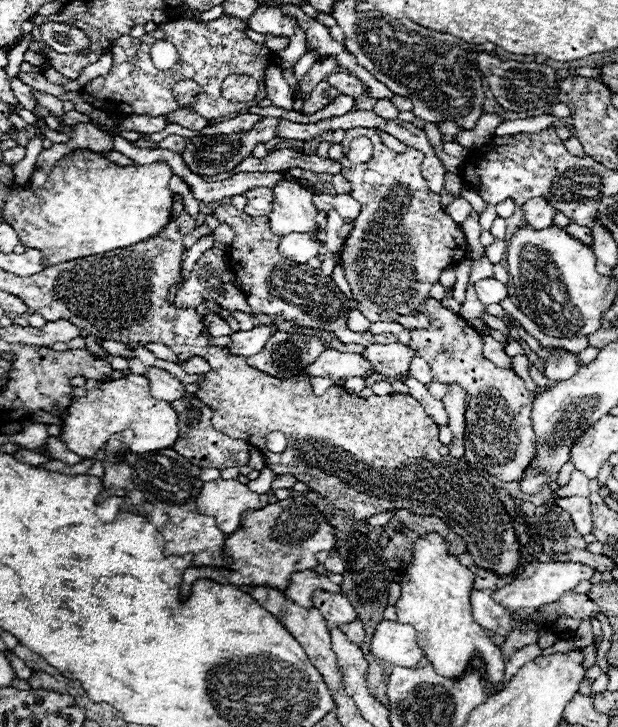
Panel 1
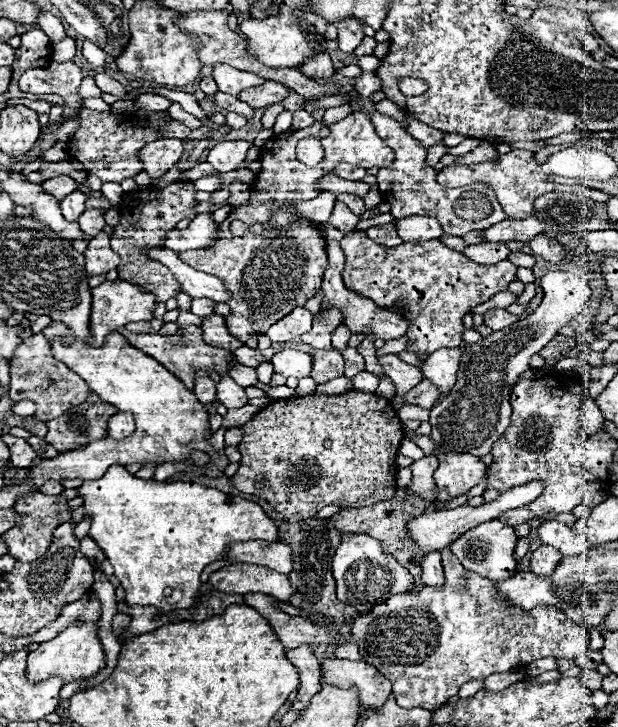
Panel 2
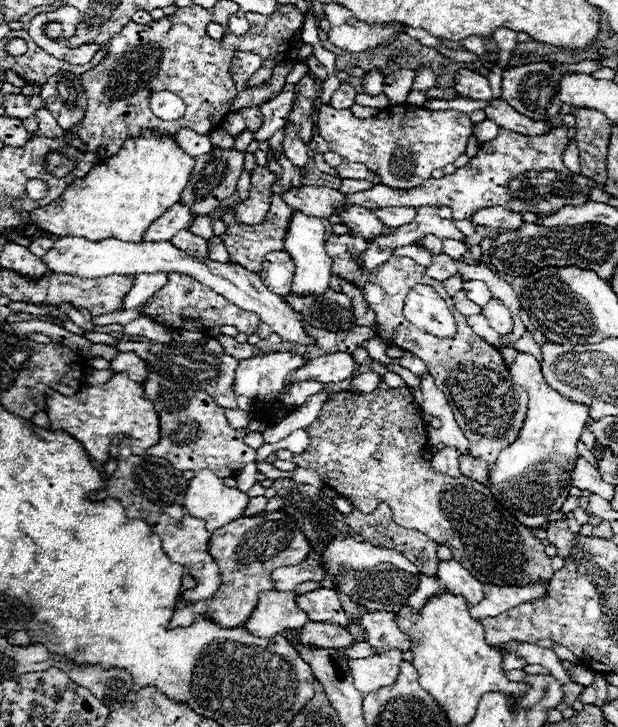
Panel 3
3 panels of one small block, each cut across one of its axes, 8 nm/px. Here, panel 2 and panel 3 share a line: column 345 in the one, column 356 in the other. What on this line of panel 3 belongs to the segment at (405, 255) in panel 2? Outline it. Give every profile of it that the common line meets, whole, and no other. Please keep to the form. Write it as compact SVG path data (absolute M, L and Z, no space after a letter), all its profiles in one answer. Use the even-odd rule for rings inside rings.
M330 236L326 242L326 250L334 258L332 272L362 286L368 306L372 306L372 310L376 312L378 336L384 338L388 344L408 350L424 360L428 374L434 378L436 388L442 390L442 394L446 396L450 408L454 410L454 418L460 430L470 442L468 454L472 458L480 458L494 464L500 450L508 448L518 438L518 432L528 412L528 394L512 382L512 376L500 356L500 350L496 350L494 346L486 344L480 336L476 336L472 328L468 326L468 318L460 314L454 308L454 304L452 304L452 312L454 312L458 330L452 340L440 340L412 326L402 314L402 304L416 282L434 286L436 292L446 302L450 302L450 296L446 294L442 282L430 278L422 266L418 266L412 258L406 258L406 256L392 256L388 262L378 266L372 274L364 274L362 270L358 270L354 262L354 254L358 254L360 250L366 250L366 244L368 240L360 236Z

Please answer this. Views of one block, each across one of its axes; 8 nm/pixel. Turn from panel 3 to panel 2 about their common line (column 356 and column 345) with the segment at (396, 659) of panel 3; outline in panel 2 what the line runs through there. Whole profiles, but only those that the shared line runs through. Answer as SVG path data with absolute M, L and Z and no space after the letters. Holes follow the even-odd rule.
M324 658L320 662L324 682L338 688L356 688L364 708L378 708L392 692L390 682L366 662L352 662L342 658Z

